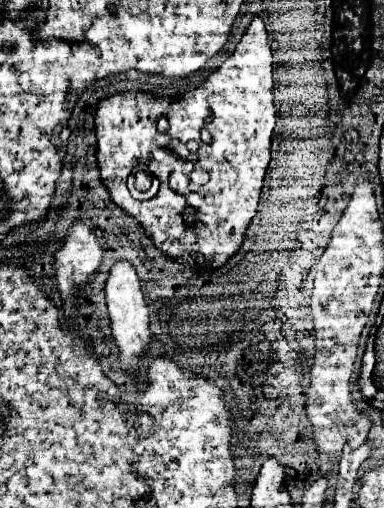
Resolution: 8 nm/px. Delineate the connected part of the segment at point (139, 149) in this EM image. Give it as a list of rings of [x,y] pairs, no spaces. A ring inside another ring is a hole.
[[[254,17],[234,53],[200,87],[174,101],[144,91],[114,93],[98,101],[94,117],[98,165],[112,201],[144,227],[158,249],[184,265],[208,269],[224,265],[238,251],[244,231],[256,215],[276,123],[272,65],[265,25]],[[160,115],[168,119],[164,133],[158,131]],[[200,129],[210,131],[212,143],[202,141]],[[188,143],[196,143],[198,149],[192,151]],[[134,165],[146,165],[158,177],[160,189],[154,199],[132,199],[126,177]],[[184,211],[192,211],[194,223],[184,221]]]

